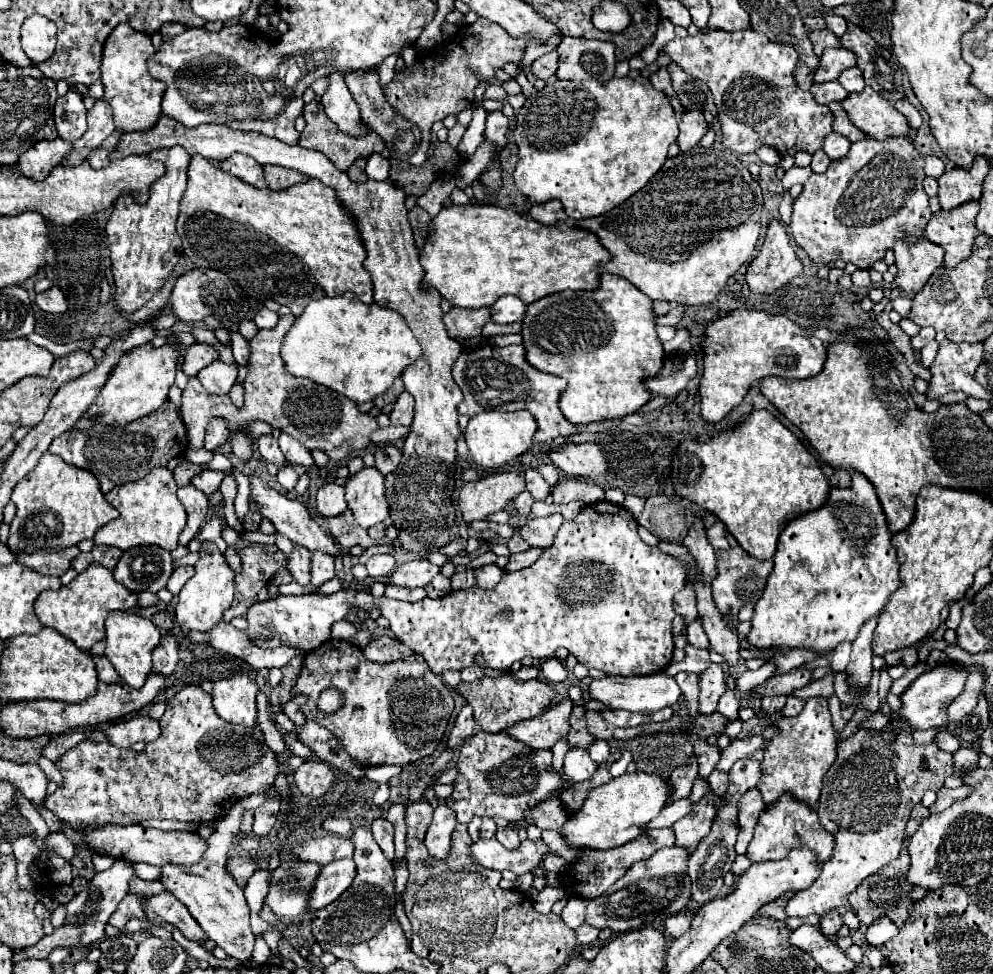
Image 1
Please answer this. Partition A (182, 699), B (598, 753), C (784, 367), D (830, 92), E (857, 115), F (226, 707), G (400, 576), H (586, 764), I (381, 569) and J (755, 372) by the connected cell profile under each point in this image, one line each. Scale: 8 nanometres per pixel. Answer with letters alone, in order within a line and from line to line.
A
B
C J
D
E
F
G
H
I

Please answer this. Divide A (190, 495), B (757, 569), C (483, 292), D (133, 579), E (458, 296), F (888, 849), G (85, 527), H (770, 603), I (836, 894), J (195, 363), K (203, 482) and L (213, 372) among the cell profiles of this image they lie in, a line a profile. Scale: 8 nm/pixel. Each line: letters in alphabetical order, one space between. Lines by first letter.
A
B
C E
D
F I
G
H
J
K
L

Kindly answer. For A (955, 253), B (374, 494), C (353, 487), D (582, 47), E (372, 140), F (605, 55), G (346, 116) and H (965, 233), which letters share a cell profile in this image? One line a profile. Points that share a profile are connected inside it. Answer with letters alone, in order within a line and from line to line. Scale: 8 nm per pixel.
A H
B C
D F
E
G

